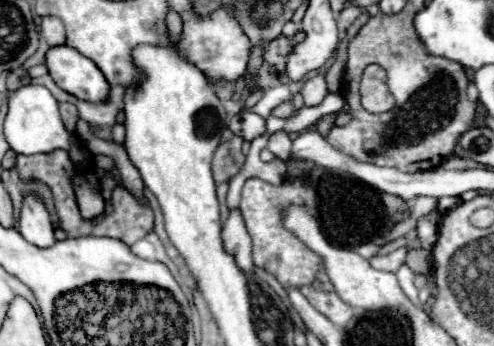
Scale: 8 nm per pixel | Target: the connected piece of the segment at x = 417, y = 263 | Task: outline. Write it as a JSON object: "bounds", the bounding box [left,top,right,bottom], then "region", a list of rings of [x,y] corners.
{"bounds":[406,250,432,274],"region":[[[408,250],[406,254],[406,266],[414,270],[416,274],[426,274],[432,268],[432,254],[430,250]]]}

